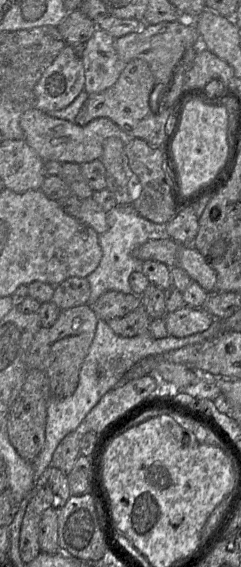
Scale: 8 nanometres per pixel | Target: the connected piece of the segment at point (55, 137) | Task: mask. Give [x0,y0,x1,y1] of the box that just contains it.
[20,107,124,165]

